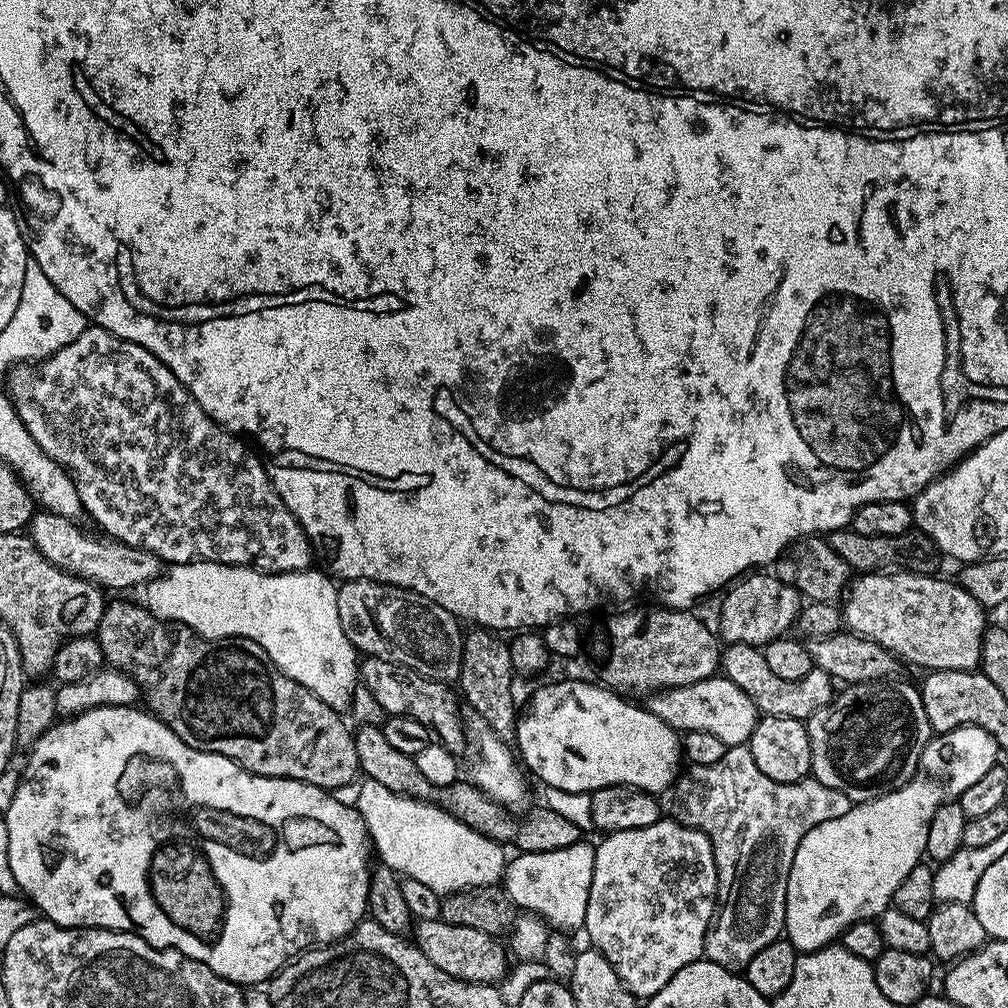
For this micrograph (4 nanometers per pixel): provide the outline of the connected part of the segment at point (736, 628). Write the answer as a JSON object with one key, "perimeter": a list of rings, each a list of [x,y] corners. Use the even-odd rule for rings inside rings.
{"perimeter":[[[760,574],[745,575],[743,579],[733,583],[723,593],[723,596],[725,596],[724,601],[720,604],[720,628],[718,627],[718,632],[725,645],[755,644],[763,646],[772,640],[777,640],[779,636],[785,635],[789,631],[788,627],[791,624],[793,627],[797,623],[802,607],[802,595],[799,589],[793,584],[784,584],[775,574],[769,574],[769,576],[756,575]]]}

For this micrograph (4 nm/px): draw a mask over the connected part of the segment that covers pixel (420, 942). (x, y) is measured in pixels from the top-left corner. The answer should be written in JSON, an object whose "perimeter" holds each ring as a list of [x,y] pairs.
{"perimeter":[[[437,918],[435,920],[416,920],[414,924],[414,932],[416,928],[415,947],[420,949],[421,957],[429,960],[434,966],[438,966],[438,970],[442,970],[446,974],[450,974],[459,980],[469,980],[475,984],[496,984],[504,976],[504,971],[508,968],[509,953],[506,951],[505,945],[500,944],[495,935],[491,932],[483,932],[482,930],[470,930],[470,926],[454,926],[446,924],[443,920]]]}

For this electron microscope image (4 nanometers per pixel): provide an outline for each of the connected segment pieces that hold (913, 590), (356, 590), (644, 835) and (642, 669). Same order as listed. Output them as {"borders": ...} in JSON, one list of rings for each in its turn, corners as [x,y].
{"borders":[[[[869,570],[851,581],[842,600],[842,620],[847,631],[878,642],[878,646],[892,653],[897,661],[917,664],[923,670],[941,668],[970,672],[979,669],[986,627],[984,616],[986,609],[959,582],[952,581],[951,584],[948,578],[941,578],[939,575],[923,576],[917,572]]],[[[346,580],[337,587],[336,593],[342,630],[364,656],[377,656],[395,664],[404,664],[418,674],[429,676],[431,680],[459,681],[465,633],[460,632],[461,621],[450,610],[438,606],[438,602],[430,602],[430,598],[422,594],[411,592],[409,588],[396,588],[392,584],[380,584],[377,580]]],[[[662,818],[654,826],[638,830],[610,832],[601,844],[595,845],[596,861],[590,882],[590,894],[586,906],[583,931],[588,932],[591,947],[601,952],[614,966],[618,978],[638,998],[658,994],[682,966],[701,959],[706,952],[706,941],[710,936],[710,925],[716,908],[716,870],[708,866],[700,880],[700,904],[684,897],[680,883],[684,876],[680,871],[692,864],[692,856],[684,852],[691,840],[701,839],[697,828],[686,828],[675,818]]],[[[667,606],[657,607],[657,612],[652,612],[649,616],[631,616],[630,613],[624,612],[621,616],[612,616],[608,620],[608,657],[604,660],[604,665],[600,668],[599,679],[603,681],[607,687],[621,693],[627,693],[627,688],[637,688],[640,692],[645,692],[645,694],[651,694],[662,688],[685,688],[690,686],[694,682],[699,680],[705,680],[711,676],[717,675],[722,668],[722,644],[718,639],[717,633],[712,632],[695,616],[695,611],[692,610],[673,610]]]]}

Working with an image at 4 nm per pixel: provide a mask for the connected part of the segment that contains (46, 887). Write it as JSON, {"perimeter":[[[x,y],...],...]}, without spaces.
{"perimeter":[[[102,705],[97,708],[90,708],[80,715],[73,715],[71,718],[61,719],[47,728],[31,746],[27,753],[28,765],[24,768],[24,777],[8,804],[8,813],[3,813],[3,820],[6,822],[6,830],[10,840],[10,870],[14,870],[16,887],[32,904],[35,905],[37,913],[43,919],[52,920],[63,928],[105,928],[111,932],[133,932],[140,936],[150,946],[155,948],[176,948],[182,954],[210,966],[214,974],[229,980],[231,984],[247,986],[247,984],[260,984],[273,979],[276,973],[288,963],[289,960],[300,955],[301,952],[313,947],[333,944],[348,935],[361,920],[365,919],[368,910],[368,882],[370,879],[370,863],[368,864],[368,852],[370,856],[370,841],[368,831],[364,825],[364,819],[351,803],[343,804],[339,795],[333,794],[329,789],[319,788],[313,784],[307,784],[301,780],[287,780],[277,776],[255,776],[253,772],[247,772],[239,764],[234,763],[230,758],[213,752],[203,752],[194,746],[186,746],[174,730],[170,730],[160,719],[151,712],[140,706],[128,707],[126,705]]]}

